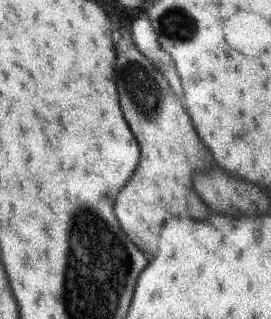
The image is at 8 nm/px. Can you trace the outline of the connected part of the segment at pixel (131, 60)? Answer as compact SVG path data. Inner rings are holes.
M115 19L114 24L117 35L121 35L121 41L117 43L115 69L117 91L121 97L125 121L129 123L129 129L133 131L141 147L139 167L115 199L115 215L127 237L137 245L137 249L151 255L157 251L161 223L167 217L177 215L199 221L209 217L209 209L203 205L193 189L193 173L211 171L215 167L215 161L197 137L191 119L181 105L183 99L179 99L161 72L135 47L129 22L117 23ZM185 201L191 207L183 207Z

